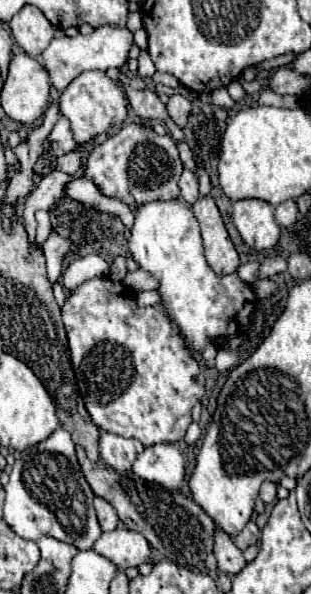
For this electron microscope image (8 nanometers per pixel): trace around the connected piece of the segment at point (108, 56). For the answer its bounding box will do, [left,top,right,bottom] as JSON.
[40,26,132,92]

